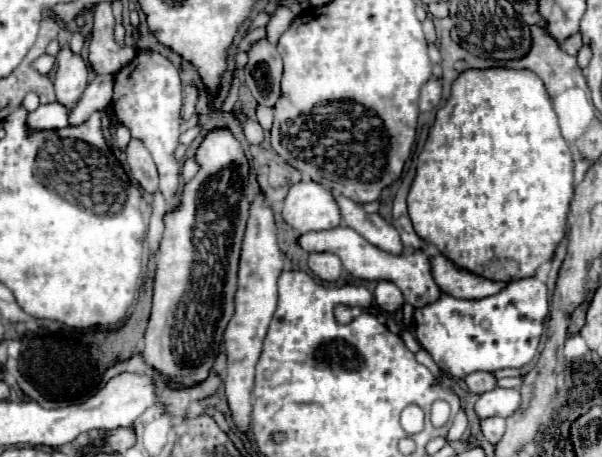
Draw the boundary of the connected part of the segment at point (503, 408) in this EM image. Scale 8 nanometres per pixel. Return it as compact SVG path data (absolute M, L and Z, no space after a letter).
M492 389L478 397L474 411L478 419L488 417L508 417L512 415L520 405L520 393L514 389Z

